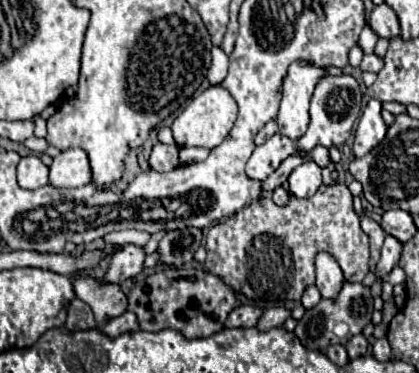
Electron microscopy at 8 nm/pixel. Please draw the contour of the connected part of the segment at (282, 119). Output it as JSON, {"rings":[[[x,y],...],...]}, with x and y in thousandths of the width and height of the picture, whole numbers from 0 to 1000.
{"rings":[[[699,169],[675,217],[675,265],[661,308],[666,357],[690,373],[714,373],[737,335],[737,265],[757,217],[776,206],[766,180],[737,169]]]}

